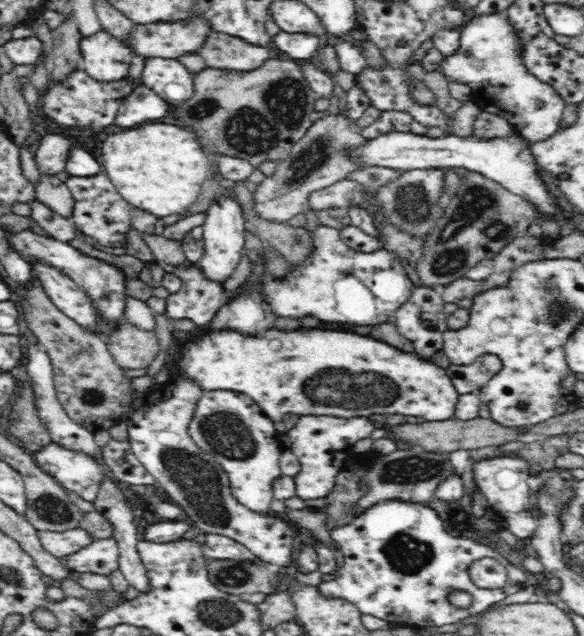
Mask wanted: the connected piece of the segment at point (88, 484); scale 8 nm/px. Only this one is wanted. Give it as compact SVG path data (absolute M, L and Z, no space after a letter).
M55 442L35 451L35 463L39 468L57 479L66 491L76 493L88 502L98 497L102 481L109 477L96 458Z

